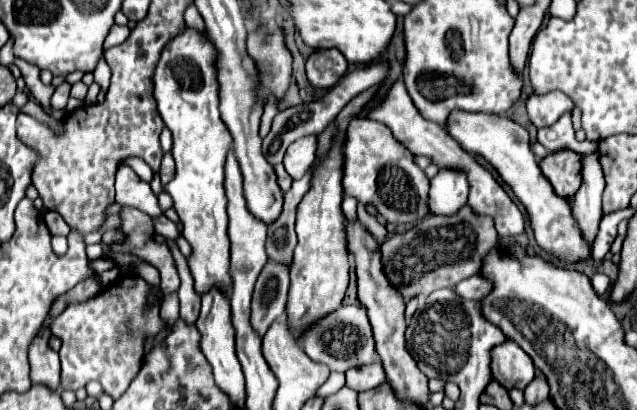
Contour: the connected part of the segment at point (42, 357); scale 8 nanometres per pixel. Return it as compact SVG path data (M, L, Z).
M50 325L40 327L36 337L30 343L30 369L32 369L32 383L44 383L50 389L60 387L60 359L54 349L50 349L48 341L52 337Z

